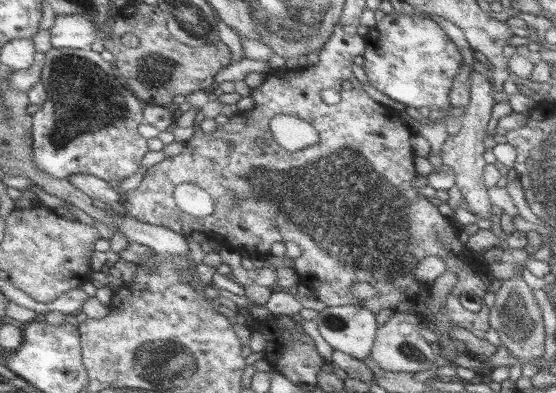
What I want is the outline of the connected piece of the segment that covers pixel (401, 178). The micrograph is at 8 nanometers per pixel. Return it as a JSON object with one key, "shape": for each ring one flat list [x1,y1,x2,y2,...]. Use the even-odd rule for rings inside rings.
{"shape":[[337,23,334,27,333,33,330,35,330,38,327,40,327,43,320,49,318,52,319,59,317,63,310,64,308,68,304,70,296,71,289,69,287,67,282,67,277,70,270,71,263,81,259,84,258,88,255,88,251,92,251,99,255,101,255,107,251,111,243,111,243,119,241,119,241,113,239,113,239,119,234,115,229,121,225,124,217,126,217,129,213,133,203,133,199,129,195,130,192,138,185,143,185,147,181,153,178,155,173,155,172,157,166,157,161,162,154,164,149,169,147,169,143,180,140,185,132,190,125,191,120,193,122,197,122,204,126,209,126,213,131,217,145,223,159,225,167,229,171,229,179,234,184,236,190,235,194,231,198,230,201,233,204,233,207,236,208,241,217,241,225,251,238,251,247,256,261,256,264,257,269,254,269,249,275,241,281,241,281,243,297,243,299,247,303,250,303,253,300,257,295,259,294,270,300,275,300,283,306,285,315,292,315,297,320,299,327,307,338,307,339,305,361,305,365,309,369,309,373,315,377,315,379,311,383,309,391,309,396,311,405,311,405,313,415,313,415,315,424,319,431,314,431,311,428,309,429,301,433,297,431,292,431,285,419,284,414,280,412,271,416,267,417,263,425,259,426,257,441,257,447,263,446,269,455,272,458,275,457,283,453,286,451,293,448,296,448,299,445,300,445,308,442,312,434,316,433,323,439,331,444,335,444,337,450,340,450,344,453,344,455,350,457,350,457,355,469,356,469,350,451,338,451,327,461,327,461,329,467,329,469,333,473,333,475,337,483,339,486,336,487,331,489,330,488,324,488,307,485,303,482,303,481,309,479,311,467,311,464,309,459,301,459,297,463,291,467,293,472,293,473,295,482,298,485,296,487,291,485,283,479,277,483,270,483,267,487,268,487,264,483,261,477,261,474,257,471,257,470,252,463,247,461,241,458,238,460,229,456,226,454,220,445,215,442,215,441,212,437,209,437,206,431,204,429,198,426,198,420,194,419,189,411,186,411,181,415,180,417,177,417,172,415,171,415,164,413,164,414,150,411,147,409,139,413,130,408,126,407,123,401,121,400,113,395,112,388,107,379,105,379,102,373,100,363,90,361,86,362,83,355,77,353,70,351,70,351,65,353,65,354,57,357,55,364,54,364,36,359,36,359,34,350,35,345,32,343,28,344,25],[323,89,334,89,337,93,340,93,341,100,337,105,327,105,319,96,321,90],[277,115,291,115,297,117,307,123,310,123,319,134,319,141,315,145,306,147,304,150,299,150,296,152,287,152,286,149,281,148,278,143,271,137,270,133,270,122,273,117],[261,138,265,145,267,145,266,151,255,151,254,143],[180,183,194,183,199,187,202,187,205,191,209,192,209,195,213,198,214,201,214,210,211,215,207,217,202,217,200,219,195,219,193,216,188,216,185,213,180,213,177,207,177,204,173,203,173,191,174,187,177,187],[365,281,377,289,379,293,378,297,368,298,366,300,358,299,350,293,349,287,353,287,355,283]]}

